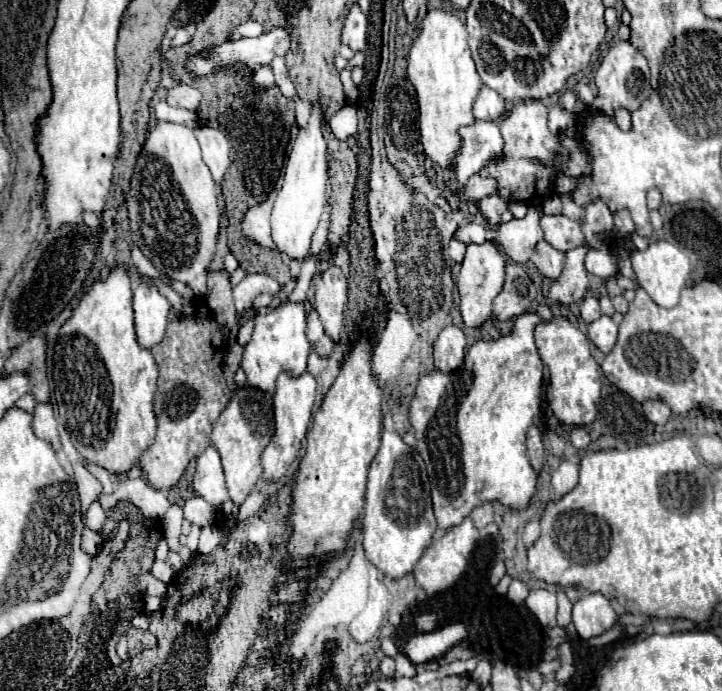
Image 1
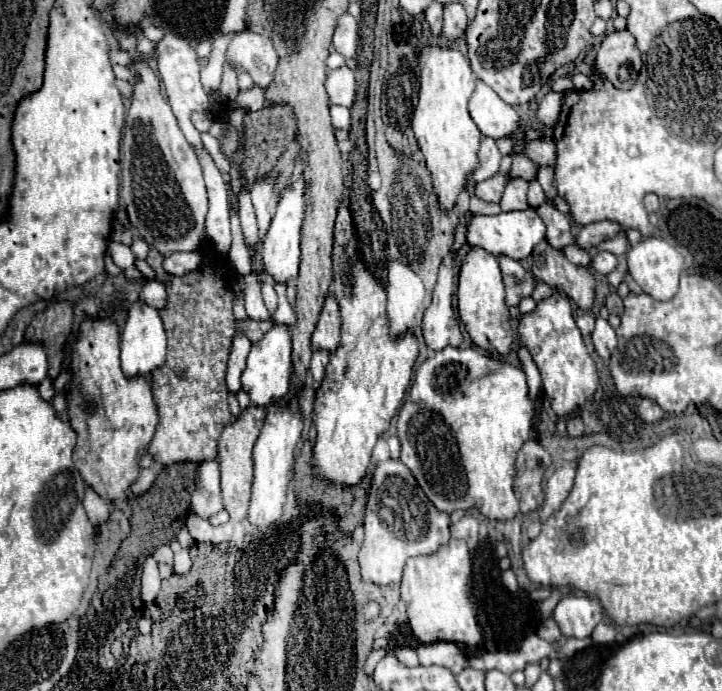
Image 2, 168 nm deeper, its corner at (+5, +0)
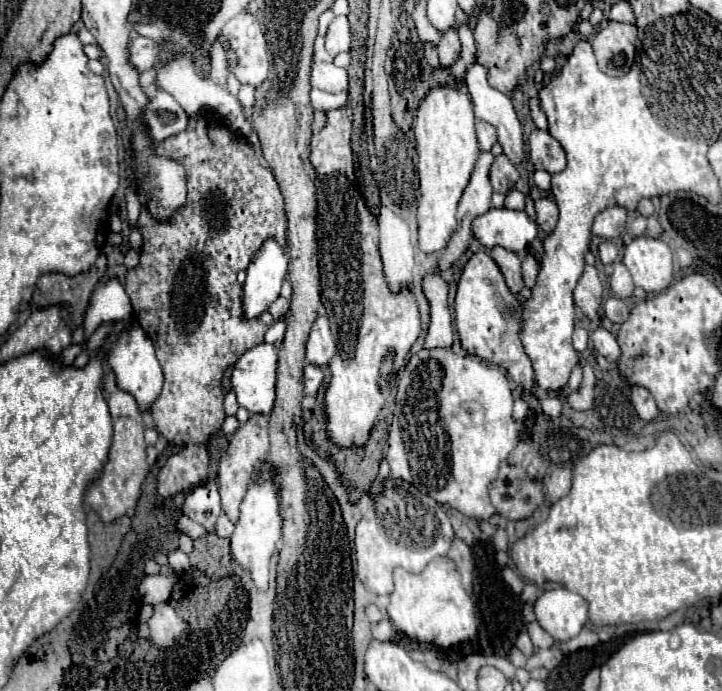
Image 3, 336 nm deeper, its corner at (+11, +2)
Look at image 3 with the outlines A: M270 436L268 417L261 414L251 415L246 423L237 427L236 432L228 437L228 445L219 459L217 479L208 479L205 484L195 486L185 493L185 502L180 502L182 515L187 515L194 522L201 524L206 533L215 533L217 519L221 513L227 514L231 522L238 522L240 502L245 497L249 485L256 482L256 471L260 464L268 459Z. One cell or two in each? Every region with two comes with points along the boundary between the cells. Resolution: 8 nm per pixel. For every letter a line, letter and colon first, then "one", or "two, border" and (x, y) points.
A: two, border (217, 479), (219, 496), (222, 512)

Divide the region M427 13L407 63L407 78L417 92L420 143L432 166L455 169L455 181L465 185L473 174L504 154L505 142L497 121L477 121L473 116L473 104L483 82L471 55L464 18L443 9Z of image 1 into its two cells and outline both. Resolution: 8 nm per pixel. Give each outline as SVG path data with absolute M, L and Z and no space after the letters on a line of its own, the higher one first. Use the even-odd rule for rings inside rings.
M432 9L427 13L409 50L407 78L417 92L420 143L426 160L432 160L432 166L455 169L462 147L459 130L477 121L473 116L473 104L483 82L471 55L464 18L443 9Z
M478 120L474 125L462 127L459 135L462 147L455 161L455 181L465 185L473 174L504 154L505 142L497 121Z

